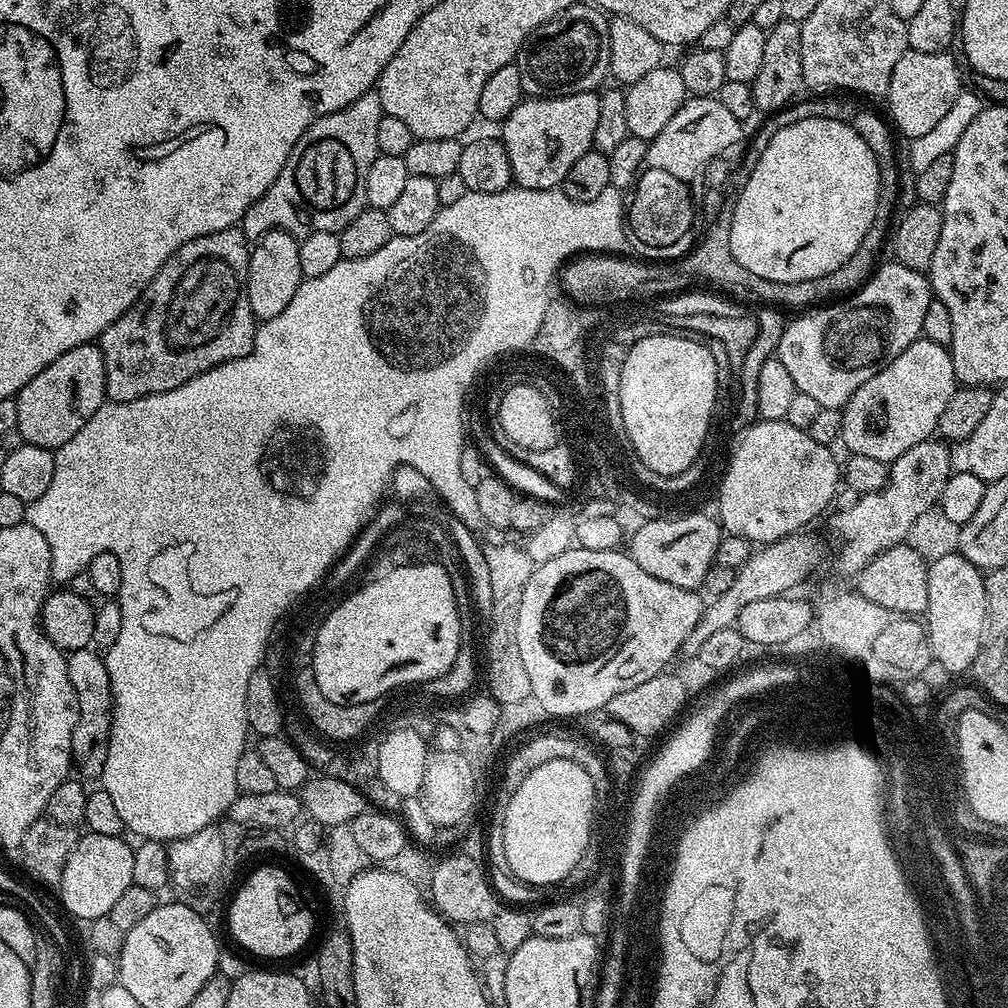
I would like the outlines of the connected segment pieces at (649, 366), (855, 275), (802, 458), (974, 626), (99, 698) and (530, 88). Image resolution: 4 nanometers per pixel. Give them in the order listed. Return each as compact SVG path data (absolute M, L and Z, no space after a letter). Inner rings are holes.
M641 335L626 354L621 372L621 422L636 456L660 476L676 476L692 464L697 450L705 450L708 427L714 424L716 368L704 344L685 338Z
M875 217L870 230L872 236L866 236L868 244L860 244L858 250L854 250L854 254L850 254L850 258L842 266L838 266L838 270L830 270L830 274L826 274L822 278L806 278L806 282L783 284L782 282L770 282L766 278L758 278L758 274L750 274L750 270L746 270L746 266L742 266L737 260L728 260L728 256L732 252L724 252L724 240L720 240L720 223L716 222L708 228L704 241L693 250L692 254L689 253L686 256L685 272L691 274L692 268L696 268L696 275L706 276L711 287L724 287L732 296L745 296L748 300L761 300L759 303L764 306L808 310L813 306L820 306L825 302L832 302L845 294L855 292L871 278L881 259L882 249L886 244L884 235L886 237L889 235L890 225L884 218ZM872 244L877 244L880 248L872 248Z
M760 420L743 429L741 436L744 437L731 449L730 453L736 457L735 464L718 495L718 520L727 535L741 536L756 546L773 544L775 540L807 529L804 527L815 516L829 511L828 503L835 498L836 487L842 484L842 468L826 445L819 444L805 429L790 426L787 420Z
M956 552L929 563L926 616L927 612L926 627L933 661L948 672L967 673L979 652L986 615L986 590L981 569Z
M80 649L69 653L67 657L67 672L74 692L73 699L78 709L82 711L82 724L75 724L71 738L72 757L81 760L75 768L81 777L103 777L106 766L106 754L104 748L104 736L106 736L106 722L108 722L108 688L109 672L105 668L103 657L94 654L93 649ZM84 775L84 776L83 776Z
M577 2L562 14L550 18L550 22L546 22L541 28L532 32L520 49L514 63L518 66L518 74L522 74L522 90L525 97L569 96L579 92L591 92L605 83L604 76L606 80L610 66L610 30L608 29L610 20L601 9L591 3L588 4Z

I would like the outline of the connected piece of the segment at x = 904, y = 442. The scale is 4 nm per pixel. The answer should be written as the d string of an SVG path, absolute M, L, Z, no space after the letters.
M915 340L894 362L890 362L870 382L863 384L842 409L844 444L851 455L866 454L885 462L896 460L910 446L933 439L938 418L958 387L952 353L938 342Z

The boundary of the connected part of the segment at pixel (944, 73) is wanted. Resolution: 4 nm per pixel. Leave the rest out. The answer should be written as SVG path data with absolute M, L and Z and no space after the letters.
M909 50L902 54L902 58L898 58L898 66L894 66L894 74L890 74L890 86L886 97L889 112L887 115L895 131L905 136L905 141L922 138L922 134L929 132L944 117L946 110L954 106L962 84L960 68L952 55L951 51L922 54Z

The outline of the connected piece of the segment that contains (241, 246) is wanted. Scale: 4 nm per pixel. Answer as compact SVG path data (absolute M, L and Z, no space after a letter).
M237 226L226 230L218 230L214 234L206 234L202 238L194 238L190 242L186 242L162 265L158 270L158 274L154 274L152 281L144 285L141 296L132 303L130 310L123 312L98 338L98 347L104 359L104 395L111 403L134 402L138 398L169 392L194 378L198 378L198 374L202 374L214 366L237 360L252 352L258 321L250 310L248 289L246 287L248 283L249 251L250 241L244 237L243 227Z

